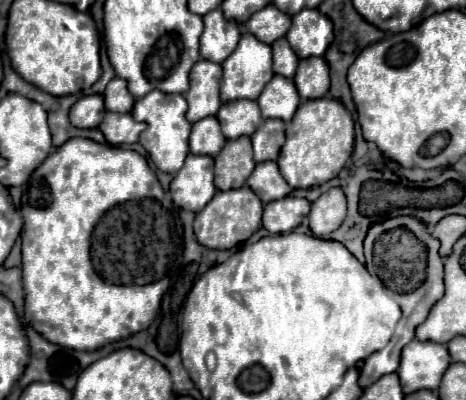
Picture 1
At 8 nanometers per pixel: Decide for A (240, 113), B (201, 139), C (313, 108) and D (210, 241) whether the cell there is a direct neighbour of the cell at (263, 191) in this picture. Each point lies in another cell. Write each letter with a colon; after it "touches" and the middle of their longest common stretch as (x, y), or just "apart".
A: apart
B: apart
C: touches (283, 176)
D: touches (255, 194)

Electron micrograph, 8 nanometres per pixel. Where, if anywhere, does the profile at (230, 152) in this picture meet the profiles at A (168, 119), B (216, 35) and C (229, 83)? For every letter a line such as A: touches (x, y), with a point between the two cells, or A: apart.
A: apart
B: apart
C: apart

